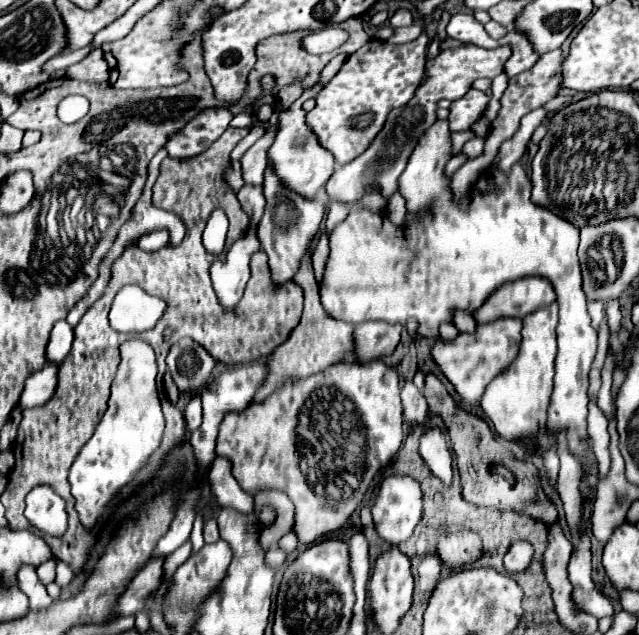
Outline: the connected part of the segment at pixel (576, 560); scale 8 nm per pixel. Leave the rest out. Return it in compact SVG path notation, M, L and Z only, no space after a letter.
M582 523L584 537L580 545L574 549L570 565L568 565L568 579L572 583L572 601L576 601L576 609L584 609L584 613L592 613L594 617L614 615L614 607L610 599L599 590L592 580L592 541L588 537L586 523Z

